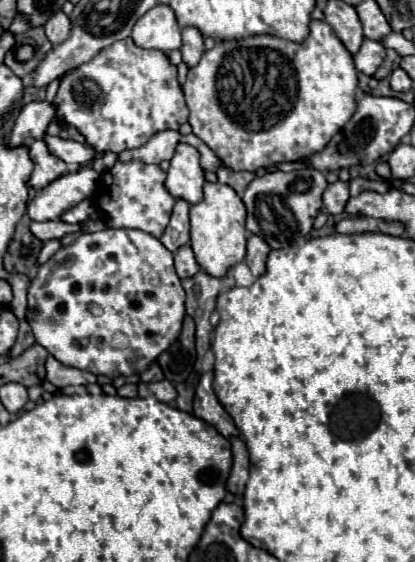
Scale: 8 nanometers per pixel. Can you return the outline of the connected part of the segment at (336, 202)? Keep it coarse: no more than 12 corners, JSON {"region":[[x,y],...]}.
{"region":[[336,181],[324,191],[330,215],[344,213],[348,183]]}

